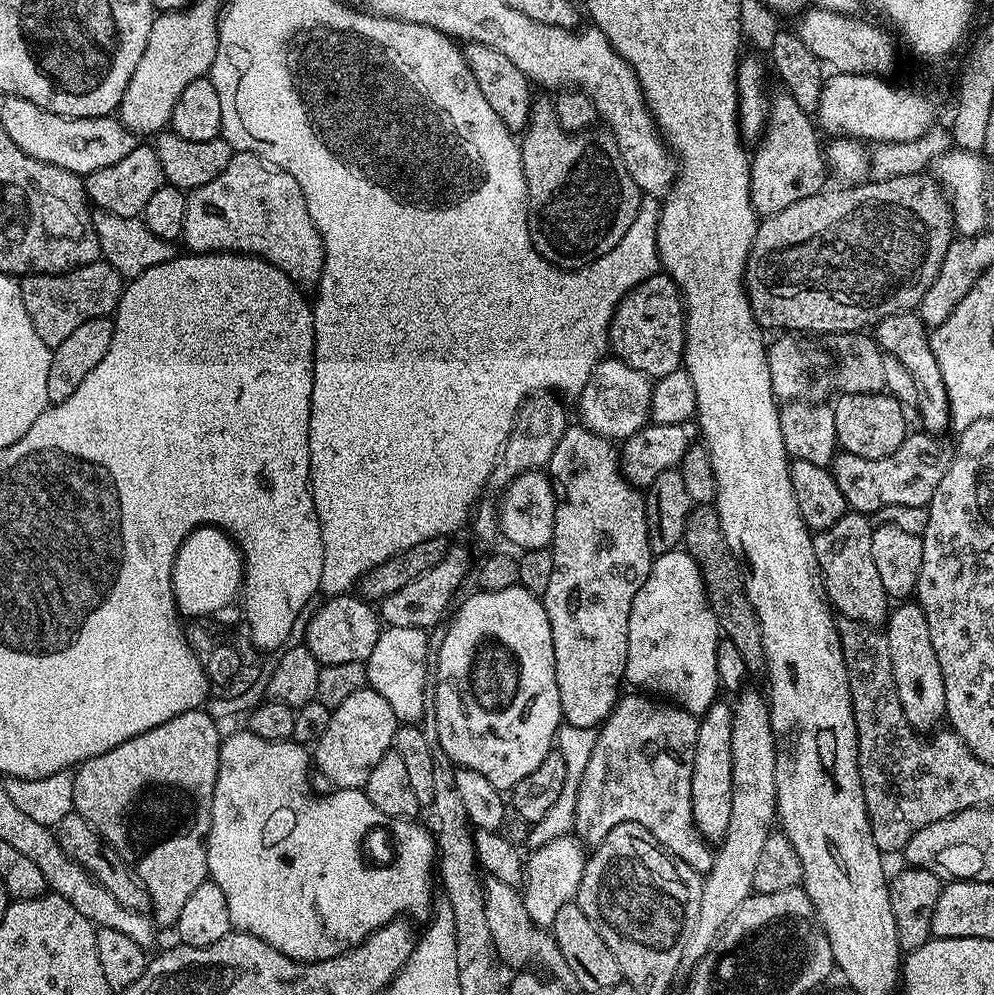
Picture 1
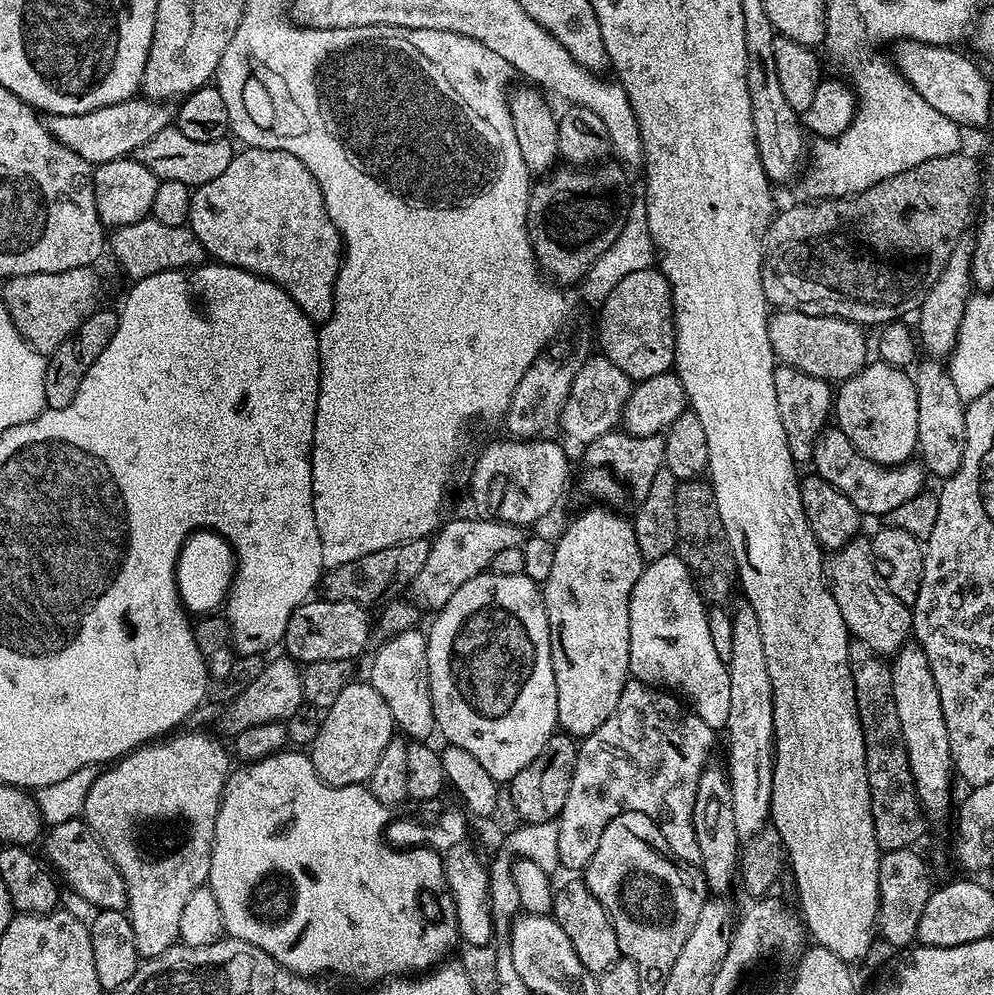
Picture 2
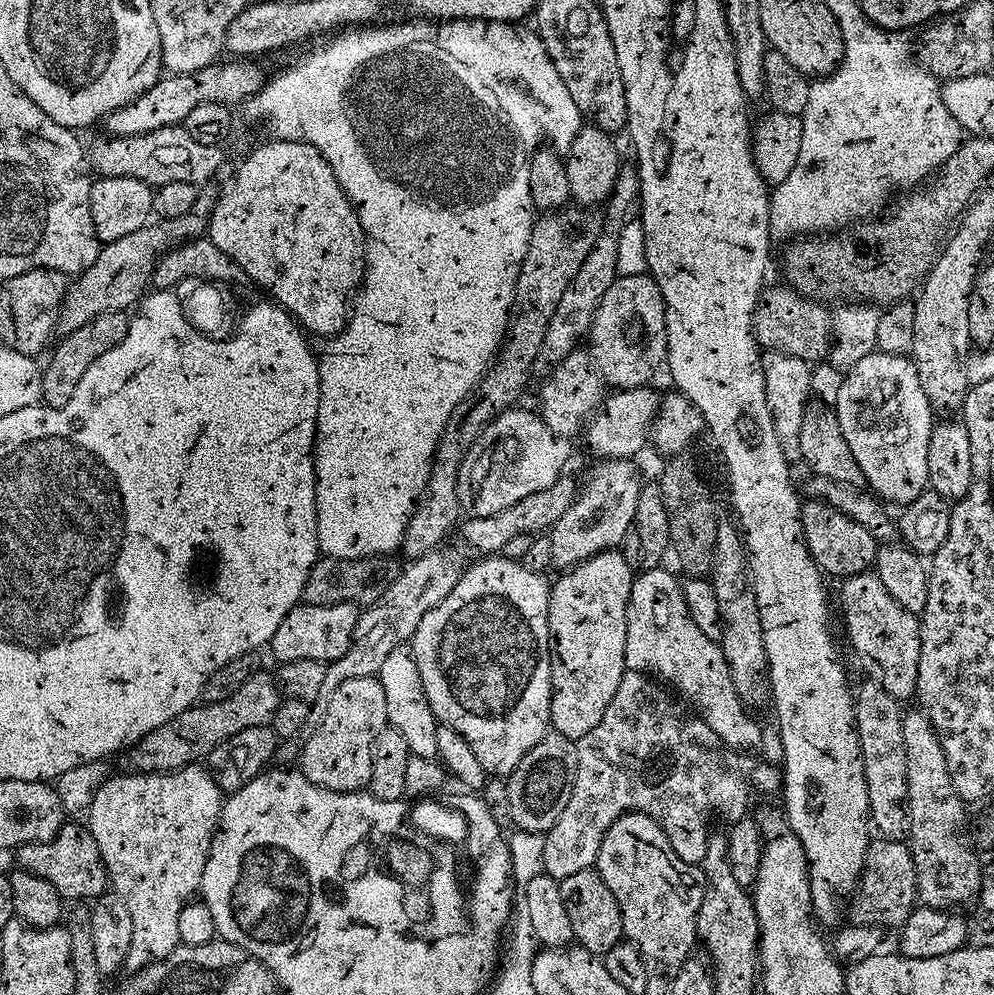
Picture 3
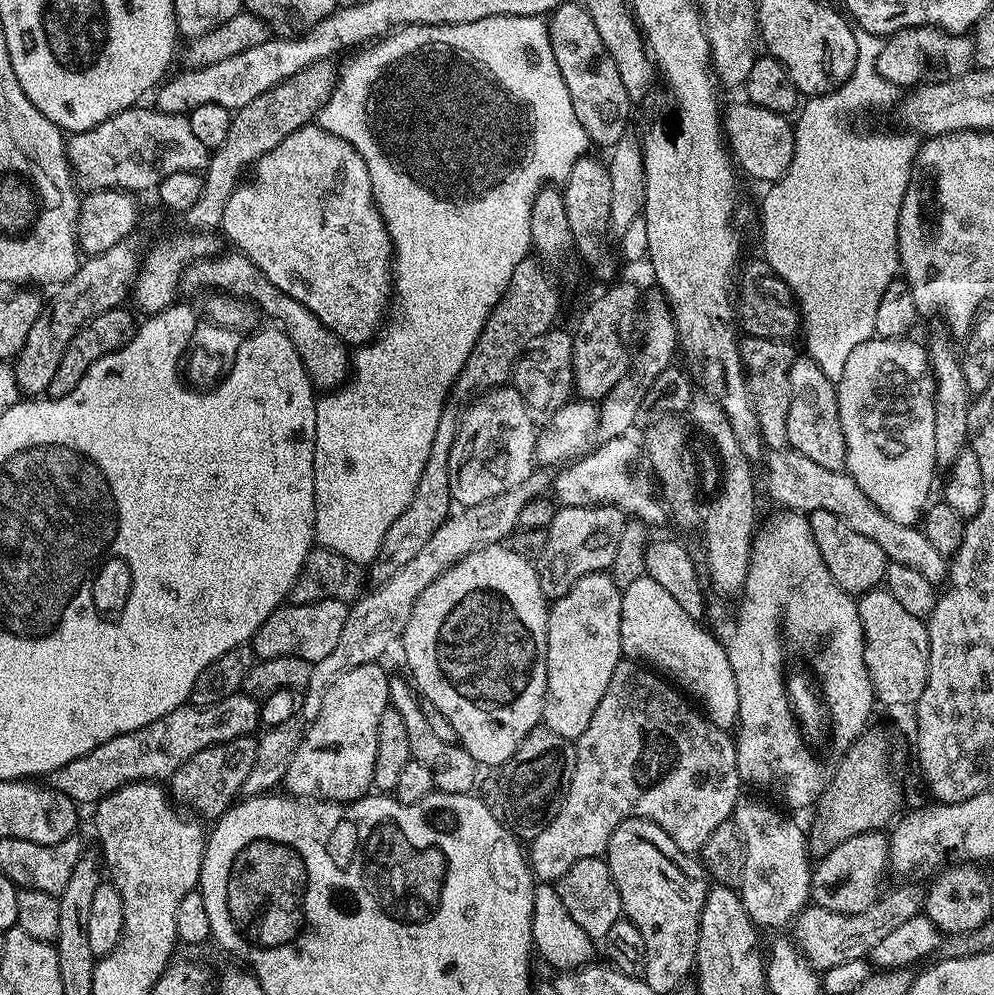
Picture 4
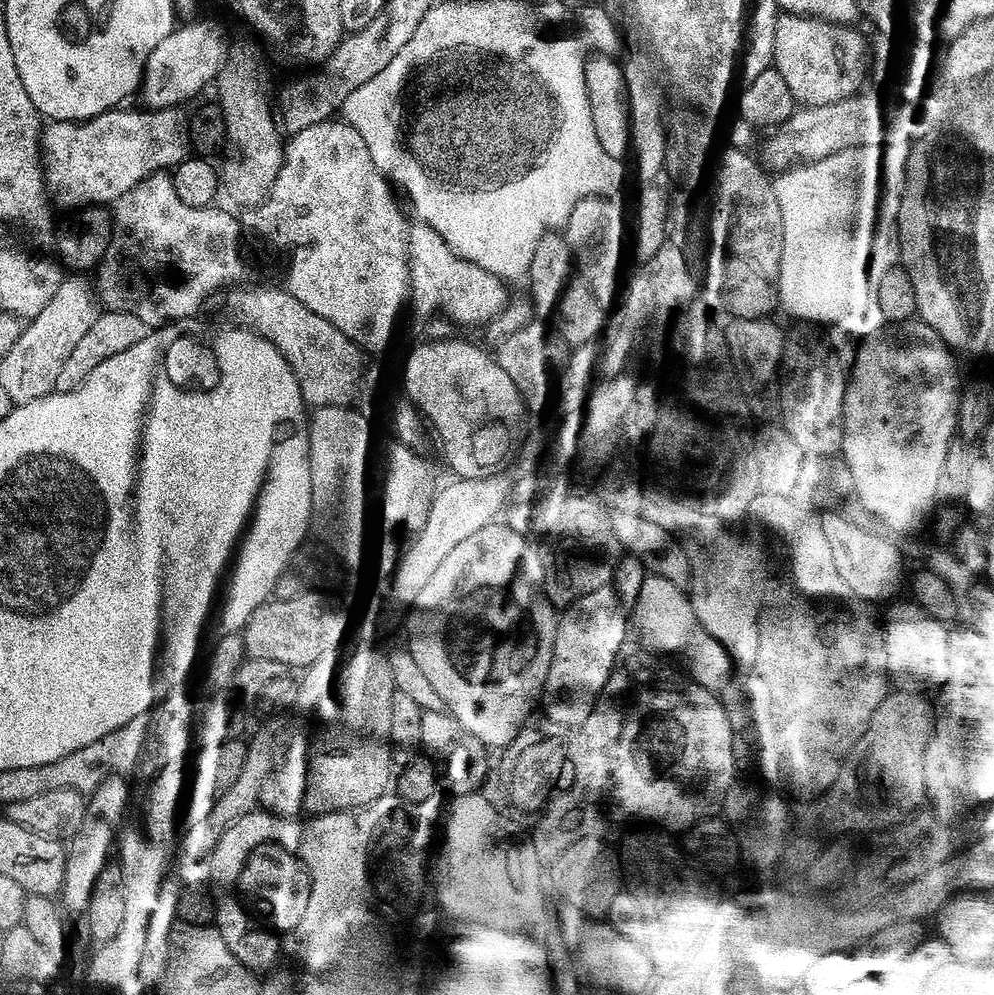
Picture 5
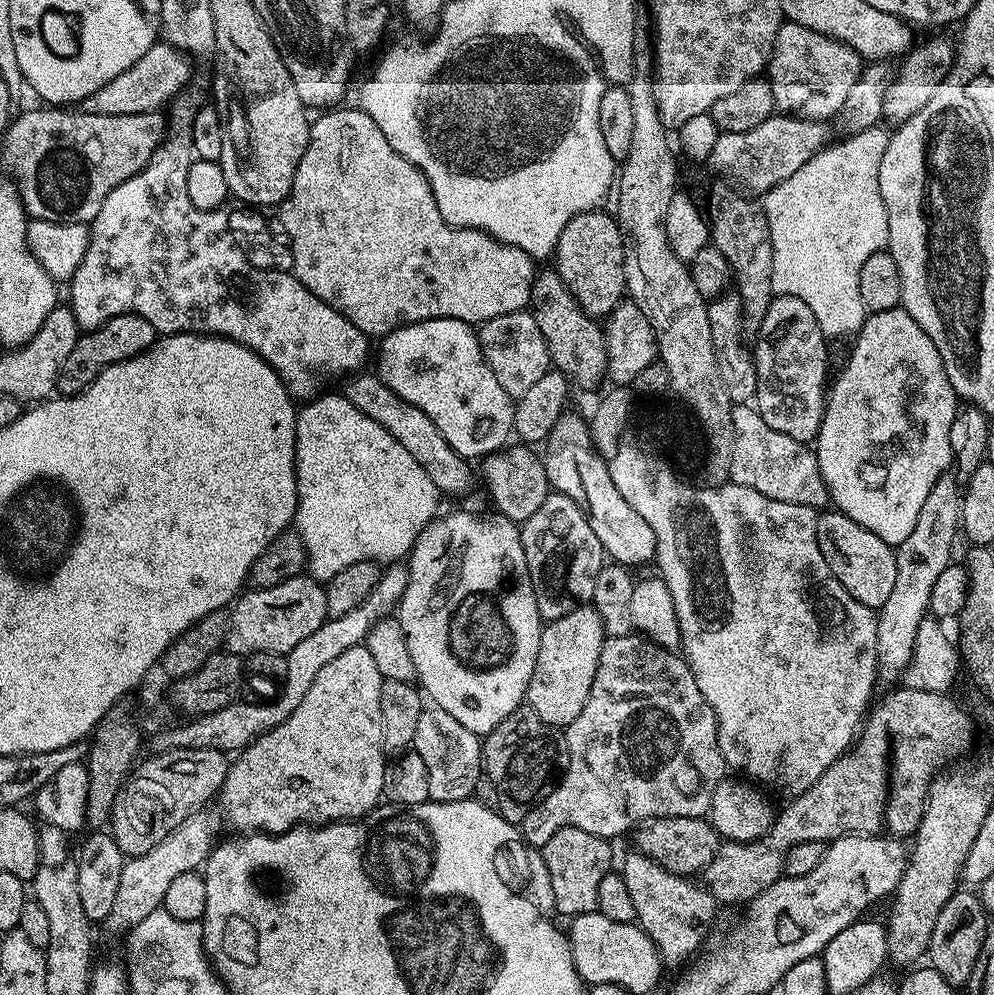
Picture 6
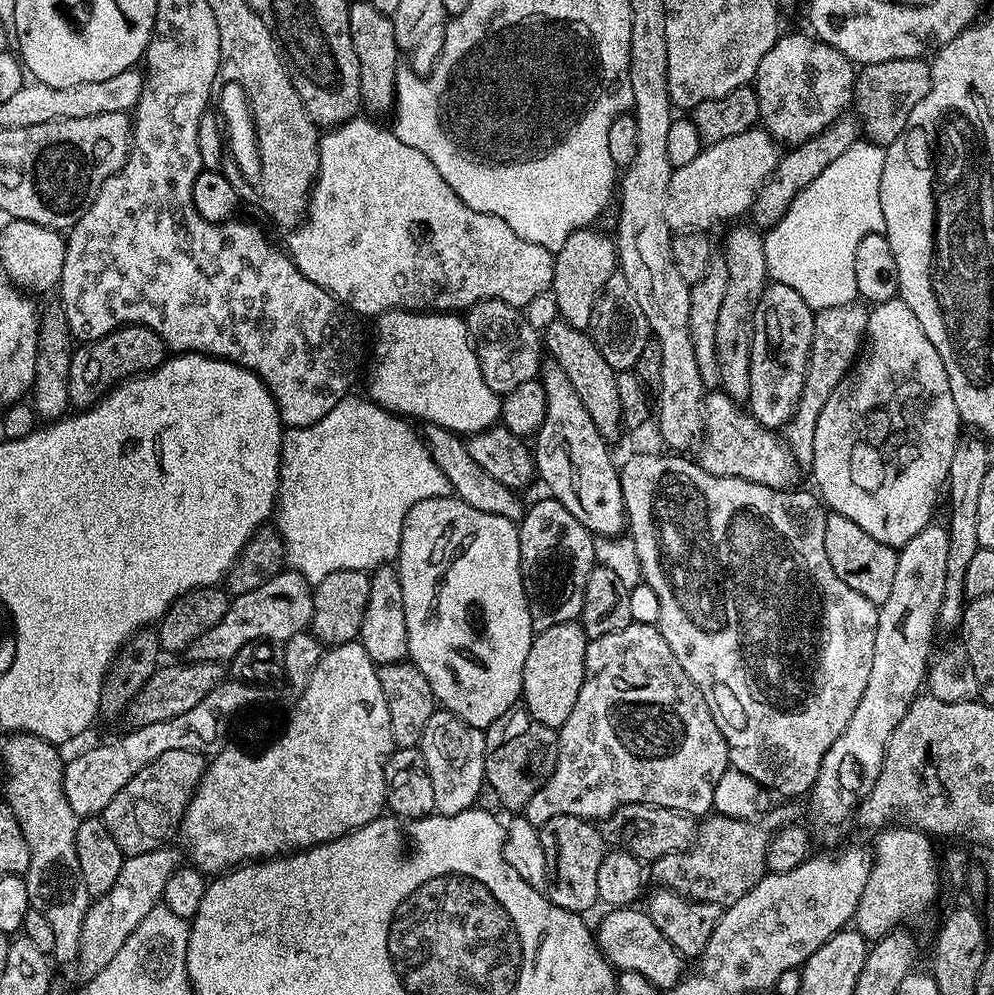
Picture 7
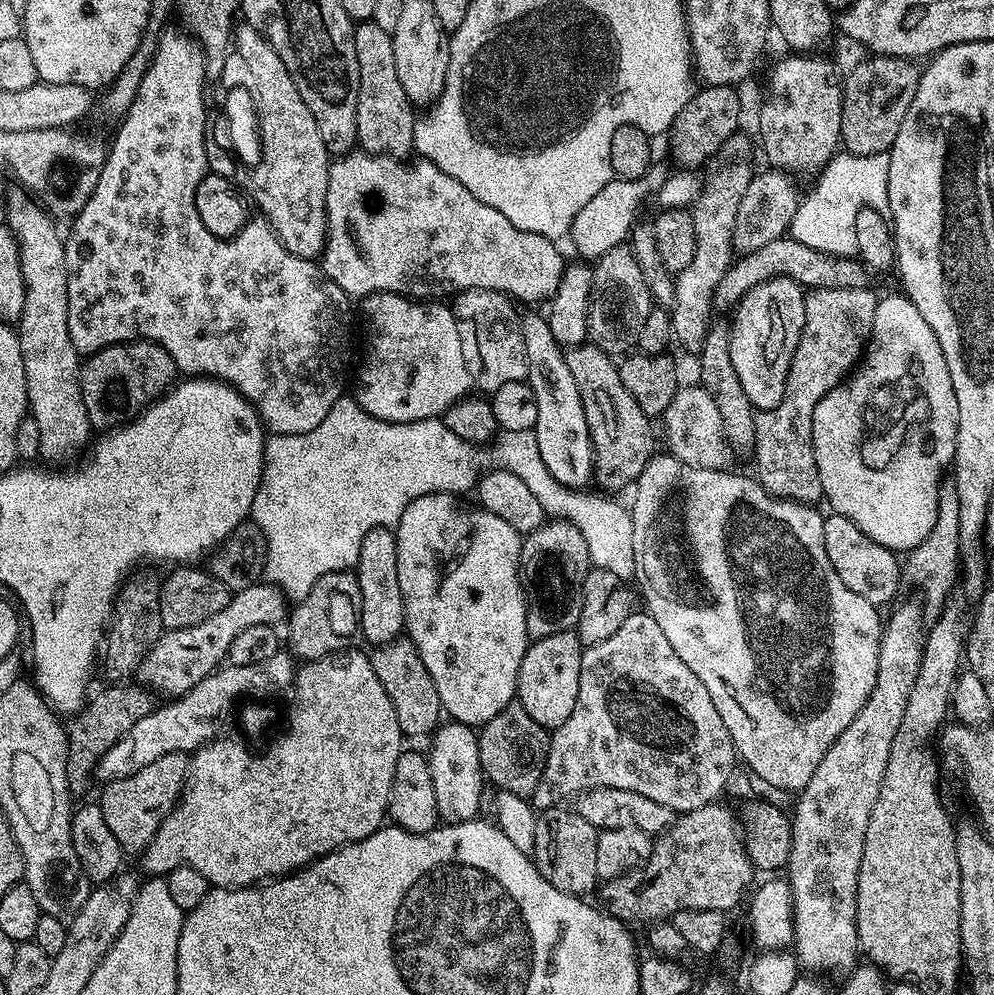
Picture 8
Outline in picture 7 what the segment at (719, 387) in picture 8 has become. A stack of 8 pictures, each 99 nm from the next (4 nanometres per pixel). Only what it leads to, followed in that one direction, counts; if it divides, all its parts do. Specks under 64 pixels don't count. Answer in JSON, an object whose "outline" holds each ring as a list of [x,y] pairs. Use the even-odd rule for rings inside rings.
{"outline":[[[745,222],[732,228],[724,236],[724,252],[722,258],[726,262],[726,295],[722,298],[722,307],[718,313],[718,334],[716,335],[716,353],[718,354],[718,370],[720,371],[719,387],[727,396],[737,402],[747,401],[750,394],[750,350],[752,349],[752,318],[758,310],[758,302],[764,289],[770,283],[764,237],[761,229]]]}

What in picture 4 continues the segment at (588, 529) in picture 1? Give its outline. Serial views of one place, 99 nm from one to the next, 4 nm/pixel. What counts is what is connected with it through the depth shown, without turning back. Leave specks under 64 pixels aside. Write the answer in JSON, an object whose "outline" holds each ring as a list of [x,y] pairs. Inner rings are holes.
{"outline":[[[607,571],[586,574],[570,586],[562,598],[551,601],[548,609],[548,653],[546,654],[546,694],[544,695],[543,727],[554,730],[554,734],[562,734],[562,738],[575,742],[590,726],[590,718],[594,718],[594,710],[598,710],[598,702],[602,702],[602,694],[606,694],[606,686],[610,686],[610,678],[620,665],[620,615],[622,614],[622,589],[612,580]]]}

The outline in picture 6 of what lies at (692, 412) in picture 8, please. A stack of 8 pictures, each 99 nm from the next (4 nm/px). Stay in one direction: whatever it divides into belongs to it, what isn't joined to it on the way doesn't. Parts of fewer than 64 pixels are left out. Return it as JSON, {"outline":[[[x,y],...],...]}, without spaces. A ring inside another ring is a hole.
{"outline":[[[737,403],[733,407],[732,426],[734,428],[732,461],[728,467],[731,483],[750,486],[758,490],[758,494],[766,494],[766,498],[774,498],[778,502],[794,502],[817,510],[823,509],[829,503],[828,487],[824,484],[820,473],[815,451],[808,444],[800,444],[786,434],[778,434],[778,430],[770,430],[770,426],[762,422],[762,418],[751,403]]]}

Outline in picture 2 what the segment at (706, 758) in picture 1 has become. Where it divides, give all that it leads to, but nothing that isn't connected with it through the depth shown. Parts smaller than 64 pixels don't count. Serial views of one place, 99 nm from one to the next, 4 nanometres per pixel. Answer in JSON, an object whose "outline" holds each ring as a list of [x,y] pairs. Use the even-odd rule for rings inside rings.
{"outline":[[[715,762],[709,763],[702,770],[702,778],[698,778],[698,790],[694,794],[694,838],[698,838],[698,854],[700,855],[699,869],[704,874],[704,881],[709,893],[728,894],[738,880],[738,865],[742,842],[738,838],[738,830],[734,827],[734,802],[730,798],[730,782],[727,771]]]}

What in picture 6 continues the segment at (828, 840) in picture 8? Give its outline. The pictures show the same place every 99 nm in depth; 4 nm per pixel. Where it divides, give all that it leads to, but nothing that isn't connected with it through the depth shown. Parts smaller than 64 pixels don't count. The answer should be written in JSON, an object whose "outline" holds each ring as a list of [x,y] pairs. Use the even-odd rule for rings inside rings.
{"outline":[[[944,473],[931,487],[922,504],[921,513],[906,541],[895,549],[897,577],[894,578],[890,598],[878,610],[876,622],[876,662],[881,681],[901,675],[914,654],[915,636],[919,623],[929,615],[928,607],[938,577],[952,562],[956,534],[960,532],[960,510],[963,504],[962,488],[955,475]]]}

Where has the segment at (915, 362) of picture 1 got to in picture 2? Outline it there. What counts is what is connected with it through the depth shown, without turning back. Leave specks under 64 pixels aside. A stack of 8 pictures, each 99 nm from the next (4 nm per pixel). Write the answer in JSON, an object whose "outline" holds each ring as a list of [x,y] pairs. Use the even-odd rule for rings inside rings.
{"outline":[[[921,359],[916,370],[914,379],[918,394],[918,456],[931,475],[933,472],[939,478],[947,478],[955,474],[958,466],[962,466],[962,454],[966,450],[966,402],[958,394],[947,367],[939,359]]]}

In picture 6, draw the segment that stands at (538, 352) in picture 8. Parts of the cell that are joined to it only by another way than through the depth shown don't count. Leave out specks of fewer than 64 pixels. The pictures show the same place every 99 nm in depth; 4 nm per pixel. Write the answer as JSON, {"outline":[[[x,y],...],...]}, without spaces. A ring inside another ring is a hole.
{"outline":[[[560,415],[543,445],[542,459],[549,485],[578,504],[605,553],[615,563],[633,566],[644,564],[647,560],[649,563],[655,557],[653,528],[646,526],[642,514],[635,512],[630,502],[618,494],[618,488],[610,478],[607,459],[592,445],[589,421],[585,417]]]}

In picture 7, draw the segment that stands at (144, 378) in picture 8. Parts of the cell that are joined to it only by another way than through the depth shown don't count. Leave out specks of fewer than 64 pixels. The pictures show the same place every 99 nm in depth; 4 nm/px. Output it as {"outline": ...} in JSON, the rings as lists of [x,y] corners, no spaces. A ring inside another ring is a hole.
{"outline":[[[123,324],[102,338],[81,343],[70,358],[69,405],[76,410],[90,408],[109,388],[141,372],[151,372],[165,359],[166,349],[162,338],[158,338],[152,328],[141,324]]]}

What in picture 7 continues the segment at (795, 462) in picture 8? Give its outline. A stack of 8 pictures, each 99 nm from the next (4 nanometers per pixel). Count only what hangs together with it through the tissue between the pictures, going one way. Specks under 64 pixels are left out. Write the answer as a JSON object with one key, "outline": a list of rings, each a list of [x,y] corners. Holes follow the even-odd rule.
{"outline":[[[853,302],[837,308],[822,309],[815,313],[814,338],[808,359],[808,376],[804,380],[804,394],[800,397],[798,411],[794,416],[796,436],[790,440],[790,447],[799,463],[811,465],[814,458],[814,426],[818,426],[818,414],[822,414],[822,406],[826,406],[826,398],[834,394],[838,382],[842,382],[848,369],[861,355],[862,345],[868,331],[869,309],[863,303]]]}

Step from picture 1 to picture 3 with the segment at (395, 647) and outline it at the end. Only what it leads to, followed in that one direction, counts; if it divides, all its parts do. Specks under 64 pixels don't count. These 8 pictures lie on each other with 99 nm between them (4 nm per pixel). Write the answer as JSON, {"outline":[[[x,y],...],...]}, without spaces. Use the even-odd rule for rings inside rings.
{"outline":[[[401,646],[391,650],[386,656],[386,662],[382,663],[378,678],[382,682],[382,691],[386,693],[387,723],[398,730],[398,734],[402,734],[402,739],[414,756],[435,757],[438,750],[438,721],[430,710],[426,690],[422,690],[422,674],[418,674],[418,662],[412,657],[411,647]]]}

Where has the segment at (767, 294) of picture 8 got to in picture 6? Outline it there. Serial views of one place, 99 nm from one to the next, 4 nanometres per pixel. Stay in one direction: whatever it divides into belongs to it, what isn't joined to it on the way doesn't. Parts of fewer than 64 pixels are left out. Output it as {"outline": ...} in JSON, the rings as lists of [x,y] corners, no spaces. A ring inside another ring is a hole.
{"outline":[[[773,295],[754,340],[754,407],[762,422],[770,430],[778,430],[778,434],[786,434],[800,444],[815,441],[824,417],[829,376],[828,352],[824,349],[826,337],[814,311],[801,298]]]}

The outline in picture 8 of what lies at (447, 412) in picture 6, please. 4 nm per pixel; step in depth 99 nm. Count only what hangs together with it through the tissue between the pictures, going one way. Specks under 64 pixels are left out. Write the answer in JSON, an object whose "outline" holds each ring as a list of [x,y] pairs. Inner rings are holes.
{"outline":[[[375,292],[372,296],[363,297],[364,316],[368,319],[368,345],[364,348],[364,361],[360,364],[360,381],[356,384],[354,399],[358,406],[368,415],[388,423],[418,422],[443,417],[445,410],[458,403],[473,391],[472,375],[462,358],[462,338],[458,338],[458,326],[452,316],[451,307],[444,302],[417,302],[396,292]]]}

